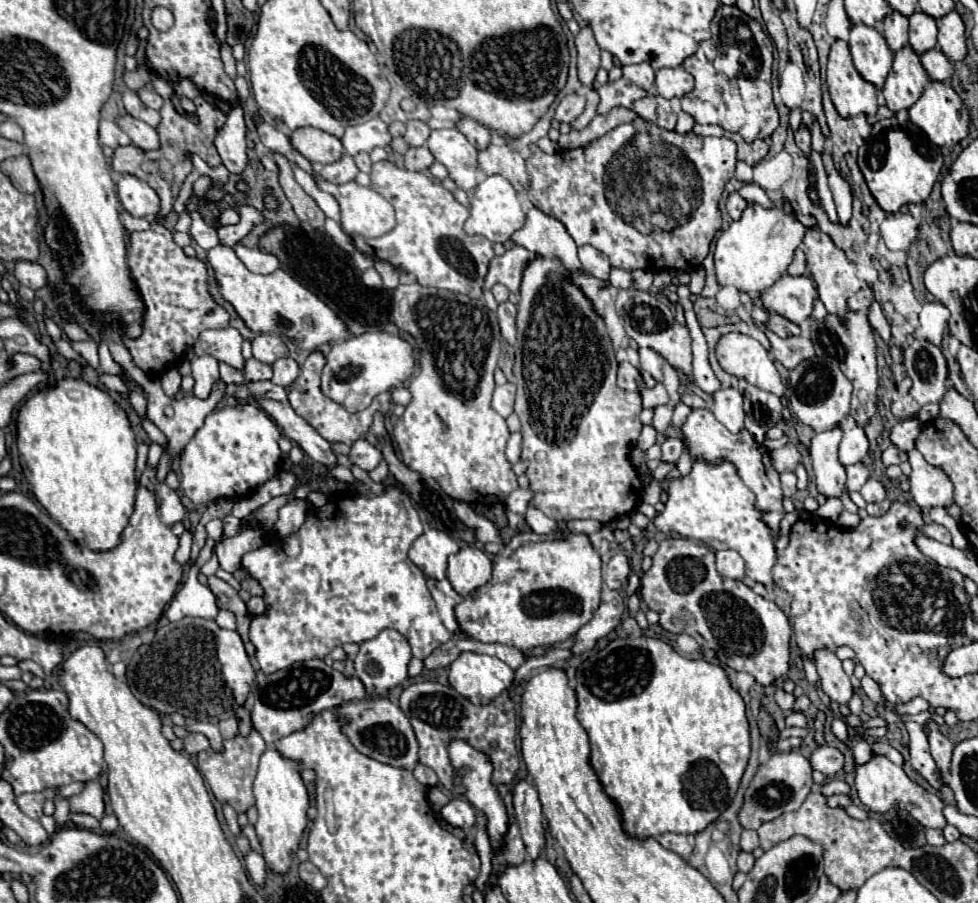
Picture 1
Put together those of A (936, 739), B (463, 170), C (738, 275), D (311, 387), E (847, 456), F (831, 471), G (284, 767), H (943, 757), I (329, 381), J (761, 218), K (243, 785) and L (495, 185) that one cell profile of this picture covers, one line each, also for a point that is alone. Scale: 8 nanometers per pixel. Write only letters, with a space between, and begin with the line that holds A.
A H
B
C J
D
E
F
G
I
K
L

